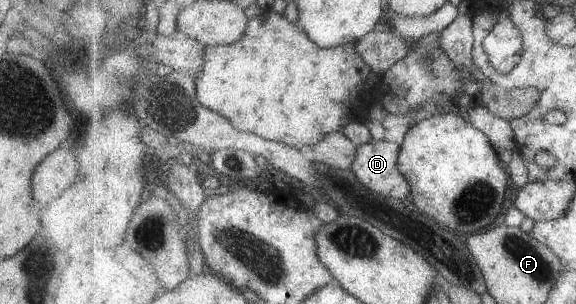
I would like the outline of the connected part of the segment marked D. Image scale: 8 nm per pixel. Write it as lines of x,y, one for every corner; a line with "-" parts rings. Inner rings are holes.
371,139
358,146
351,172
375,196
402,202
412,193
412,187
398,167
400,151
399,144
395,142

